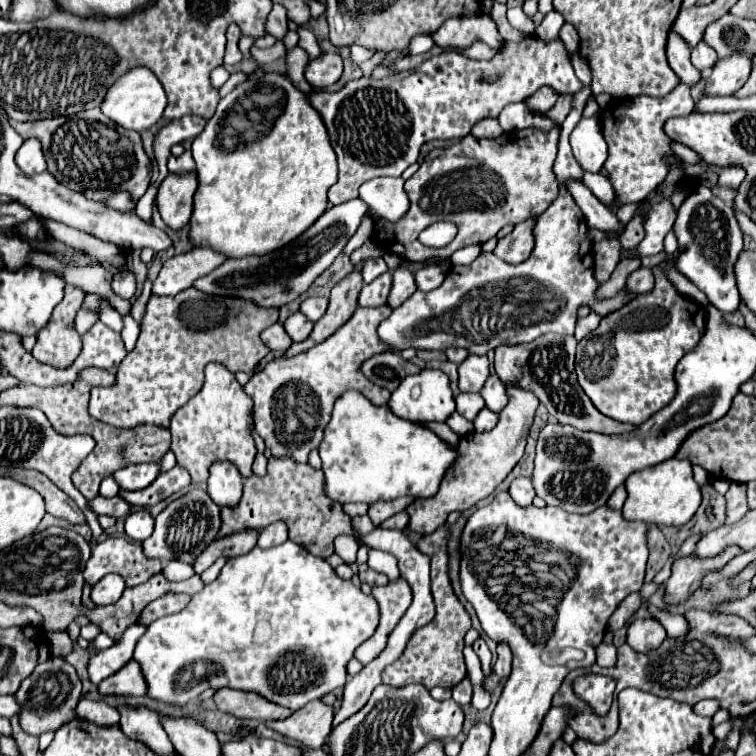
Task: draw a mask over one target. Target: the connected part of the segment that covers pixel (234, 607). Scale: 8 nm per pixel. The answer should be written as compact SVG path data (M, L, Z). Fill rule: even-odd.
M288 540L274 548L254 548L250 554L230 558L220 576L196 592L182 612L162 616L148 626L146 634L136 644L134 660L142 666L148 682L148 696L162 702L186 704L208 688L228 686L256 692L294 712L346 684L346 664L354 656L354 650L376 632L378 622L380 608L374 596L364 594L350 580L338 578L326 560L312 556L300 544ZM286 654L302 654L303 660L318 668L318 680L298 692L291 688L288 692L278 692L270 684L270 672L276 660Z

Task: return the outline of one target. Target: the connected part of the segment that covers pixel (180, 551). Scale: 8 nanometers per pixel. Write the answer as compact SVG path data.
M192 488L182 498L170 502L158 516L156 526L150 538L142 542L144 554L148 558L160 558L164 562L168 560L180 560L180 562L194 562L214 540L214 536L220 530L220 508L212 502L206 490Z

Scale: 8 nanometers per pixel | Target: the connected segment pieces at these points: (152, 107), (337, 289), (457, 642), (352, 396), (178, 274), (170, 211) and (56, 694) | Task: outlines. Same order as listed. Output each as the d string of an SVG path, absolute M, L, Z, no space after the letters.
M136 66L134 70L128 70L128 74L122 74L118 82L114 82L114 86L108 90L100 106L104 116L114 120L118 126L124 126L126 130L136 130L136 132L152 128L162 118L164 108L166 108L166 92L158 82L158 78L152 74L152 70L144 66L142 68Z
M354 270L352 274L348 274L346 278L340 280L340 284L336 284L332 288L332 294L330 294L330 304L328 304L328 310L326 314L316 322L312 334L300 342L300 344L292 344L286 352L286 356L296 356L304 350L310 350L312 346L324 342L328 336L332 336L340 326L344 326L354 310L358 308L358 294L364 286L364 280L360 276L358 270Z
M448 524L440 526L436 532L424 536L418 542L418 548L432 558L432 594L436 602L436 616L430 624L422 626L418 632L414 632L408 640L408 648L404 654L384 668L382 672L382 684L388 686L406 686L406 684L424 684L428 690L434 686L452 688L466 676L466 664L462 656L464 648L464 636L470 630L470 616L456 598L450 580L448 580L448 554L446 554L446 536L448 536Z
M348 390L334 404L332 420L320 442L320 458L328 498L342 504L374 504L400 496L434 496L458 452L426 426L406 422L394 416L388 406L374 406L360 392Z
M202 246L176 254L164 262L158 278L152 284L152 292L156 296L174 296L190 288L196 278L210 274L210 270L218 268L224 260L228 260L224 254Z
M168 174L158 188L156 206L170 230L182 230L192 216L192 198L198 186L196 174Z
M50 656L44 664L38 664L36 670L22 682L20 690L16 692L16 700L22 704L20 724L22 728L32 734L40 736L48 730L58 730L62 724L76 718L76 706L80 700L80 678L64 658Z

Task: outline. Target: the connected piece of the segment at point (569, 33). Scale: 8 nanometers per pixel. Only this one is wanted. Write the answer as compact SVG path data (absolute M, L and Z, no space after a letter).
M564 24L562 28L560 28L560 38L562 38L562 42L566 44L566 48L570 50L570 52L578 52L578 46L580 46L580 36L576 34L576 28L572 26L572 24Z

